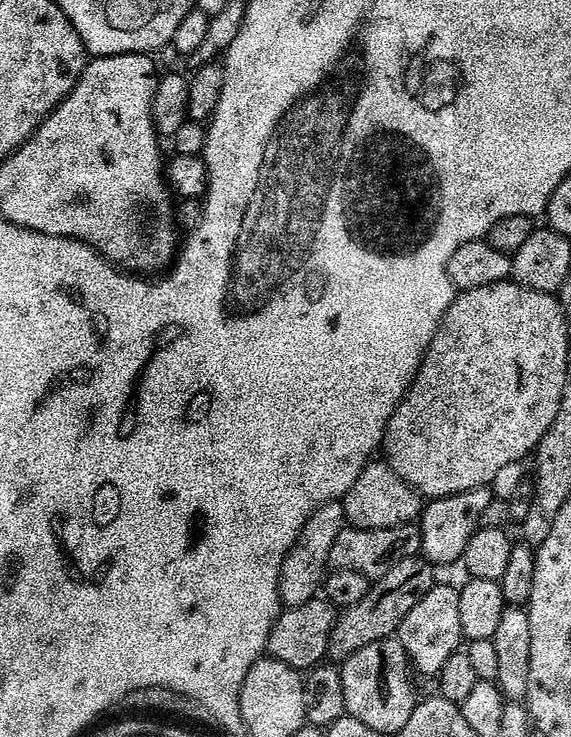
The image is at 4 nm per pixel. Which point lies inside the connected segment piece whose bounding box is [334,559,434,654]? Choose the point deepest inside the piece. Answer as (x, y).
(382, 608)

